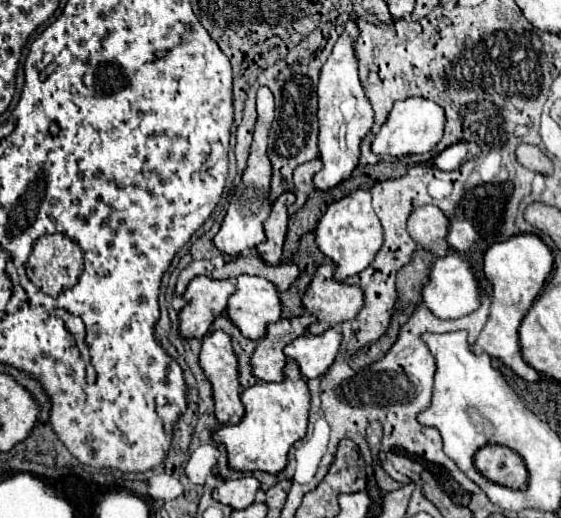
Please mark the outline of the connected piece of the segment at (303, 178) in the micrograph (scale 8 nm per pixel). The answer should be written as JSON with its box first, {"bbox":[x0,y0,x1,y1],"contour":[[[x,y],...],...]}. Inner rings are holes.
{"bbox":[294,158,322,210],"contour":[[[316,158],[316,160],[310,160],[306,164],[300,164],[294,170],[294,194],[296,194],[296,202],[294,202],[296,208],[294,210],[298,210],[306,202],[308,194],[314,190],[312,178],[320,168],[322,168],[322,162]]]}

